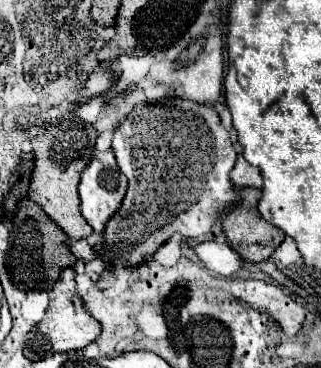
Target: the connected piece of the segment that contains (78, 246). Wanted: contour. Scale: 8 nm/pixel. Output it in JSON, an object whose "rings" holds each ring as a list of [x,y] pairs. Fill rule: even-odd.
{"rings":[[[81,239],[81,241],[73,241],[73,243],[69,243],[69,251],[77,257],[77,259],[83,259],[83,261],[91,261],[91,259],[95,259],[95,253],[93,253],[93,249],[91,249],[91,245],[85,241],[85,239]]]}

